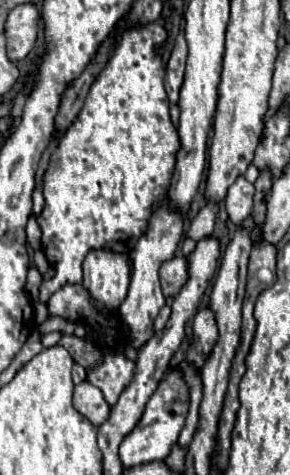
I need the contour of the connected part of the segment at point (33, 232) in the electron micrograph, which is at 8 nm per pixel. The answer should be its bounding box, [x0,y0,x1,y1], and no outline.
[26,217,42,251]

